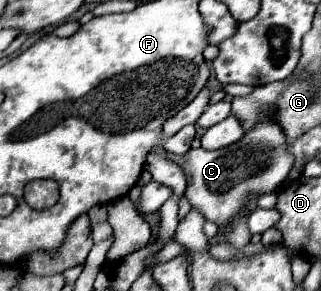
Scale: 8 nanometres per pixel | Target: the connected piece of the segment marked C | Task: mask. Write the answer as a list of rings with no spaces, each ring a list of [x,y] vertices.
[[[264,118],[254,130],[244,134],[236,144],[220,150],[188,150],[186,154],[168,154],[164,148],[154,148],[152,152],[164,156],[166,160],[180,166],[186,174],[186,200],[196,208],[206,220],[222,226],[228,224],[234,214],[244,206],[246,198],[252,194],[274,192],[288,176],[294,158],[286,152],[288,142],[280,126],[272,118]]]

